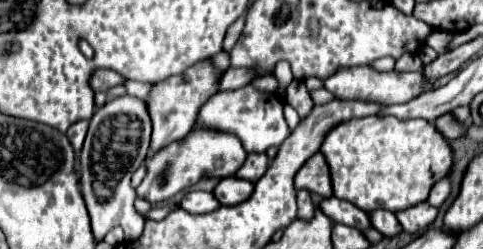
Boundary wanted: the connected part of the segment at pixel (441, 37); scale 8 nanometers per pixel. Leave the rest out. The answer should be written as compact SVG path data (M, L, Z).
M433 31L431 35L429 35L429 39L427 39L427 45L429 47L433 47L437 53L445 53L445 47L447 47L447 43L451 41L451 33L447 33L447 31Z

